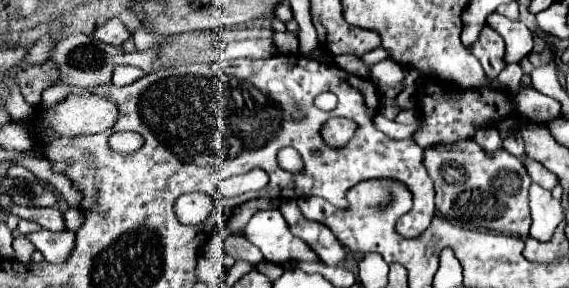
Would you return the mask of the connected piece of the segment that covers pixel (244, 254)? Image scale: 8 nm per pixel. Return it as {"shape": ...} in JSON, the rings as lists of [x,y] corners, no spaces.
{"shape":[[[233,234],[227,238],[227,254],[235,260],[245,260],[249,264],[259,264],[261,252],[243,234]]]}

